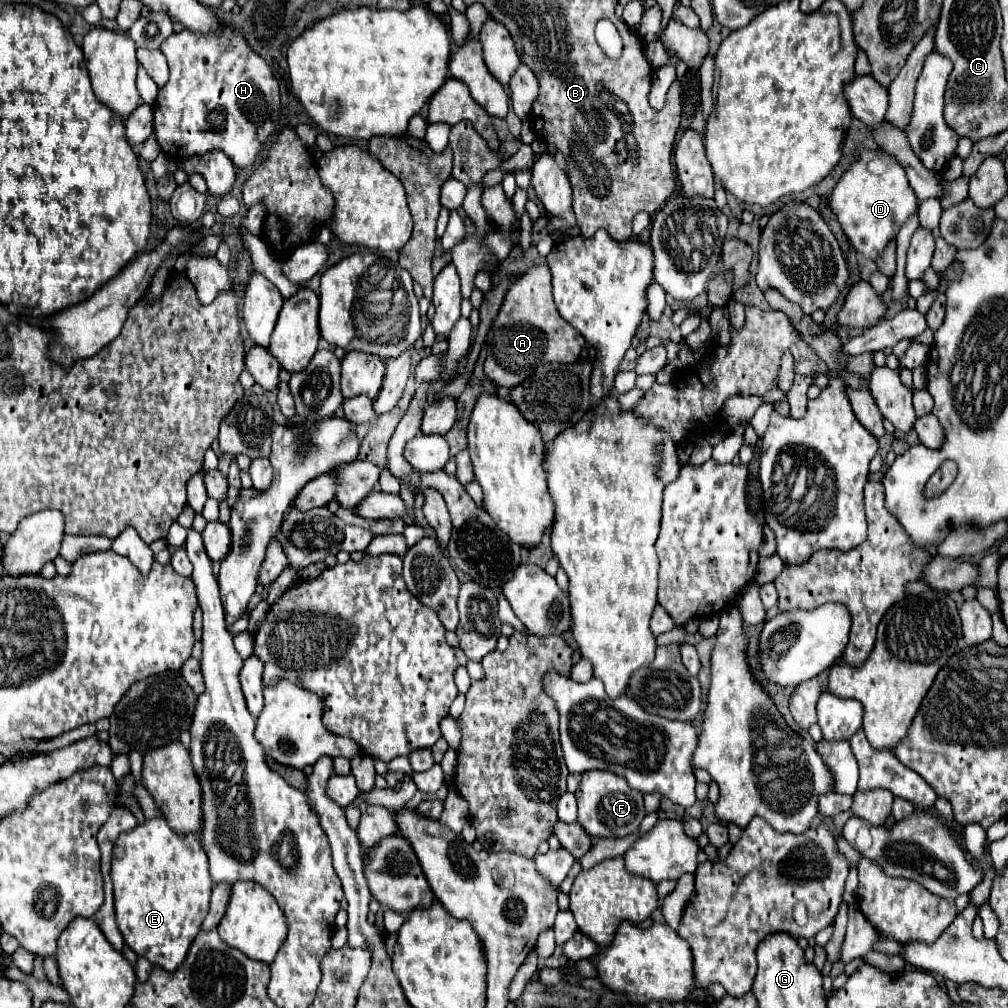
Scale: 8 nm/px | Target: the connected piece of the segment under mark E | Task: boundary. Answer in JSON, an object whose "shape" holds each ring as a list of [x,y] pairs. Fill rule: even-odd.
{"shape":[[[163,816],[145,820],[137,824],[133,830],[123,832],[113,848],[113,868],[111,878],[115,886],[115,912],[117,912],[117,928],[123,934],[125,944],[137,954],[147,958],[151,964],[165,968],[167,972],[177,970],[177,966],[185,960],[187,950],[195,936],[201,930],[201,924],[209,912],[211,900],[211,876],[209,876],[209,860],[199,842],[199,836],[177,836],[169,828]]]}

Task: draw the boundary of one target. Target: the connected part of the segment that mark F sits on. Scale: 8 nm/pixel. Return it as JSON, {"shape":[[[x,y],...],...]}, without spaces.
{"shape":[[[583,772],[579,790],[577,790],[577,802],[579,802],[579,824],[593,836],[593,838],[623,838],[639,830],[641,820],[645,818],[645,804],[643,794],[629,788],[625,784],[623,776],[617,776],[613,772]]]}

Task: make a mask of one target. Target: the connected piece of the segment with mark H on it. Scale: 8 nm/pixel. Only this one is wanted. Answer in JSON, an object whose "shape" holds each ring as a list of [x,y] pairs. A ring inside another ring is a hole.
{"shape":[[[225,24],[219,32],[199,34],[183,28],[171,34],[159,48],[169,64],[171,76],[159,90],[155,108],[155,138],[169,158],[203,156],[213,148],[223,150],[237,168],[253,166],[259,162],[259,152],[265,150],[265,140],[279,128],[279,84],[269,70],[267,62],[249,46],[245,32],[233,24]]]}

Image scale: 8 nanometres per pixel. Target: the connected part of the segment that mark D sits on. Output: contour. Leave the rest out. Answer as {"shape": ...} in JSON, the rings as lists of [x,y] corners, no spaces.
{"shape":[[[869,150],[863,152],[861,158],[853,162],[851,168],[839,178],[829,194],[829,206],[855,250],[869,260],[877,260],[885,244],[897,236],[899,228],[917,208],[917,196],[909,188],[903,166],[893,156],[883,150]]]}

